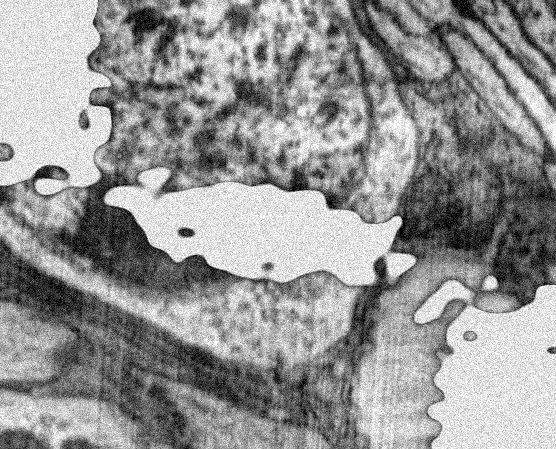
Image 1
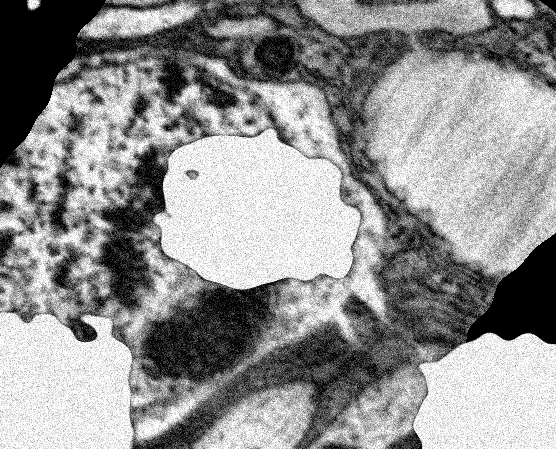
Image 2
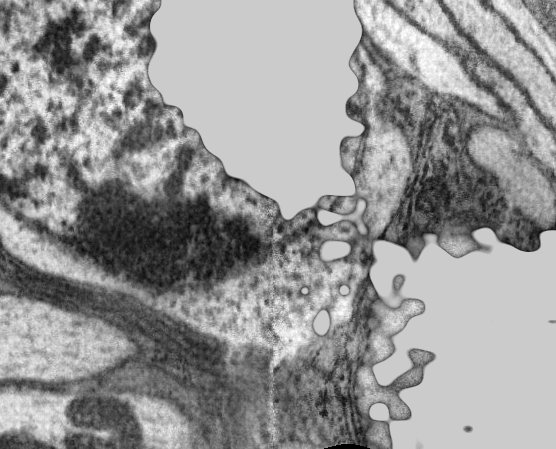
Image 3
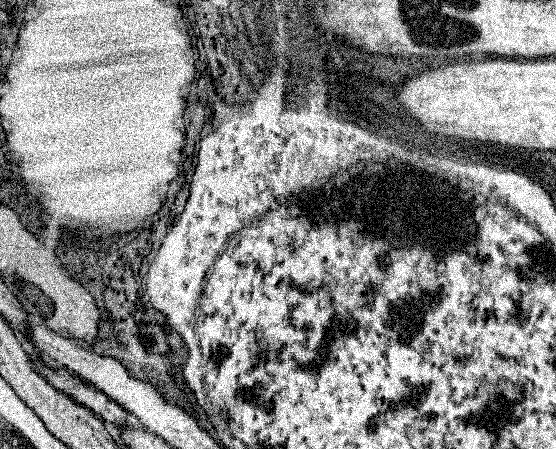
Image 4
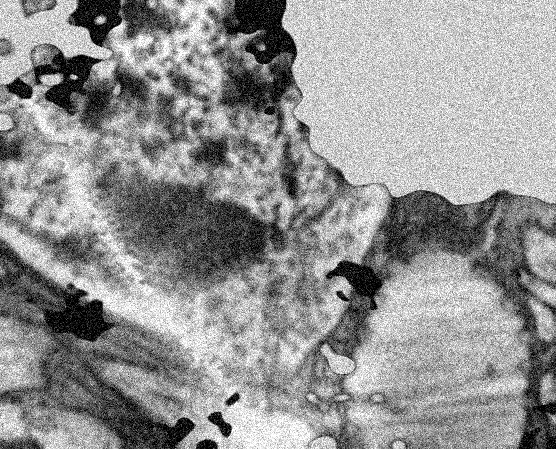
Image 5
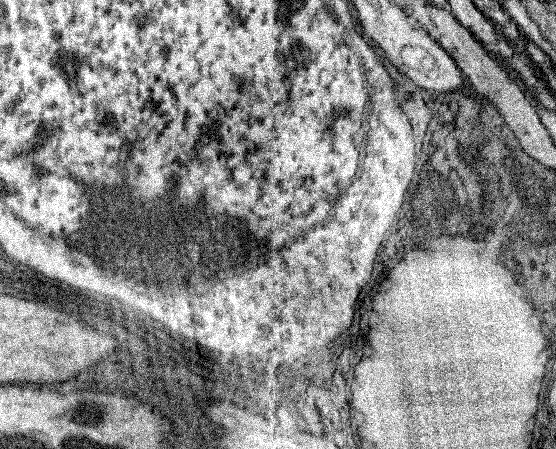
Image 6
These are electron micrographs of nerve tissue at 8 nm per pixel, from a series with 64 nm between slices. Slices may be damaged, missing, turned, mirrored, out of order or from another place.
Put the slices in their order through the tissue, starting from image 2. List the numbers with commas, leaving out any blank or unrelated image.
2, 4, 3, 6, 1, 5

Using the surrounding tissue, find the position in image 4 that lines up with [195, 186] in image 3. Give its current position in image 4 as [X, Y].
[362, 261]

